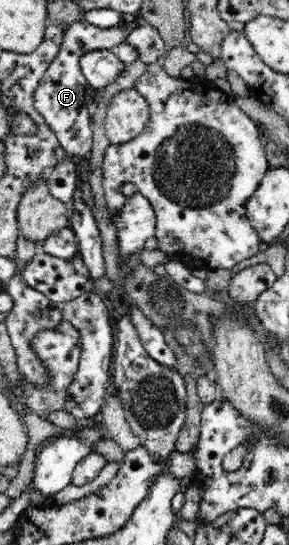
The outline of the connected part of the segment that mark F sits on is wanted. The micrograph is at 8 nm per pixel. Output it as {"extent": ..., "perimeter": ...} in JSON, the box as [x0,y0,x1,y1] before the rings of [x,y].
{"extent":[33,18,134,156],"perimeter":[[[125,18],[114,28],[98,28],[88,20],[77,21],[66,28],[58,54],[48,65],[38,88],[34,90],[33,105],[57,136],[58,142],[65,151],[74,156],[84,156],[91,152],[92,130],[90,129],[90,114],[88,104],[91,102],[95,90],[88,85],[87,78],[80,68],[80,56],[94,50],[114,48],[117,44],[125,42],[129,32],[134,30],[130,20]]]}

